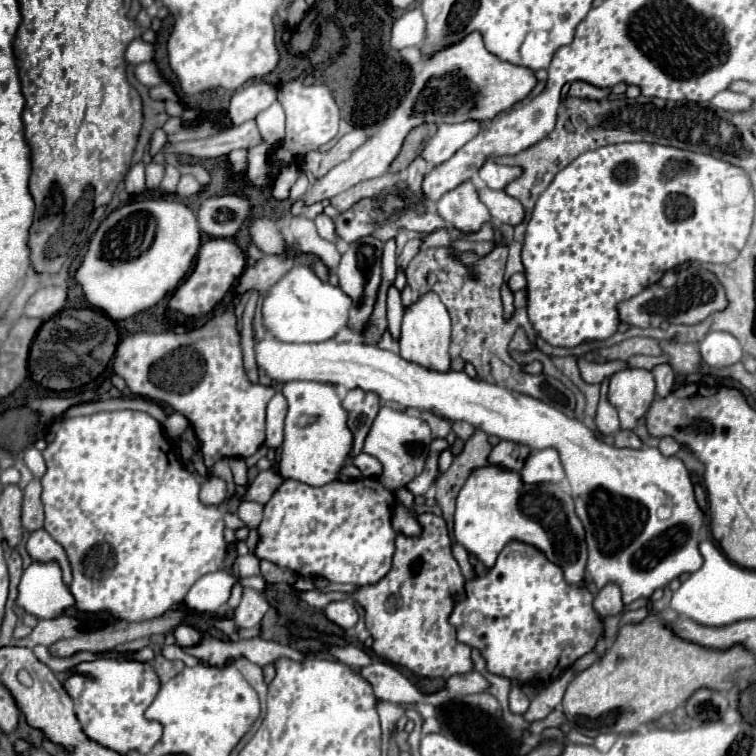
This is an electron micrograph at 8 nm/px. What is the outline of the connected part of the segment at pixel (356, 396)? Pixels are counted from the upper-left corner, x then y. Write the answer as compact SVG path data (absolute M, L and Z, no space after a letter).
M355 387L345 395L343 407L349 413L349 429L355 435L355 443L353 443L353 457L355 457L361 453L363 441L371 431L371 423L379 413L379 395Z

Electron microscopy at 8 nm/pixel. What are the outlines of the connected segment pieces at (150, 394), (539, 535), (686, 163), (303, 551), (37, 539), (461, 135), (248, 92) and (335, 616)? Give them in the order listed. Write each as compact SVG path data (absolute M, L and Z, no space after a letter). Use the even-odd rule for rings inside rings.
M233 303L229 309L215 313L215 317L205 323L205 327L196 328L185 335L137 332L125 336L113 359L113 373L125 379L125 385L133 395L147 397L157 403L161 401L189 419L197 439L201 441L199 449L207 469L211 469L223 457L251 457L257 451L257 447L265 441L265 407L269 399L281 389L281 383L265 387L247 379L239 349L239 335L235 329Z
M499 465L475 467L459 491L453 533L455 541L477 555L485 567L495 563L505 543L517 539L541 549L549 561L565 571L567 583L583 583L585 579L585 531L575 515L571 495L561 493L555 483L527 485L517 471Z
M619 143L599 147L595 151L587 151L579 155L573 163L561 169L551 185L541 193L535 203L531 221L527 223L527 233L523 241L523 265L527 275L527 313L533 329L549 343L557 347L575 347L583 341L591 339L607 339L617 331L619 315L617 303L637 295L641 289L657 283L665 271L685 263L685 261L699 261L699 263L731 263L743 249L753 221L753 191L747 173L741 167L735 167L723 159L715 159L713 155L665 147L657 143Z
M373 477L333 481L323 487L309 487L305 483L285 479L265 505L263 521L257 527L259 541L253 555L285 567L299 577L325 577L331 583L353 583L357 587L377 583L391 569L391 557L395 549L395 529L391 527L393 505L395 495Z
M43 529L33 531L29 541L27 541L27 553L31 555L31 559L39 559L39 563L51 563L51 559L55 559L55 563L61 565L63 571L63 583L69 585L72 581L72 569L69 567L67 555L63 551L63 547L59 543L55 543L51 539L51 535Z
M465 121L459 125L441 125L437 133L429 139L421 157L431 165L439 165L447 161L455 151L459 151L467 141L471 141L479 133L481 125L477 121Z
M257 81L253 85L245 85L231 97L231 105L227 115L231 119L231 127L237 127L245 121L255 119L263 109L267 109L277 99L277 89L269 83Z
M333 601L325 607L325 615L329 621L337 623L343 629L351 629L357 623L357 611L349 601Z

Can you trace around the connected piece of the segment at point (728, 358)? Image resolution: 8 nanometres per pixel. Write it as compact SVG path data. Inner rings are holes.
M711 331L699 345L699 353L709 367L729 367L741 361L739 341L723 331Z

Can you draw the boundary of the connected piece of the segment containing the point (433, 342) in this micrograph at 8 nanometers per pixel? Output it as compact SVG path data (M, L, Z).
M427 293L419 297L409 309L405 309L403 329L399 339L401 357L411 363L419 363L421 367L427 367L431 371L449 371L449 365L451 365L449 335L451 335L451 319L445 305L435 293Z

